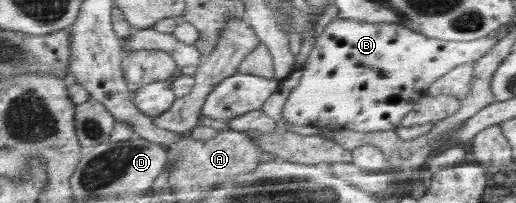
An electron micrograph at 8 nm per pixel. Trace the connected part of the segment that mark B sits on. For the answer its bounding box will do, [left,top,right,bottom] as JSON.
[283,18,500,132]

